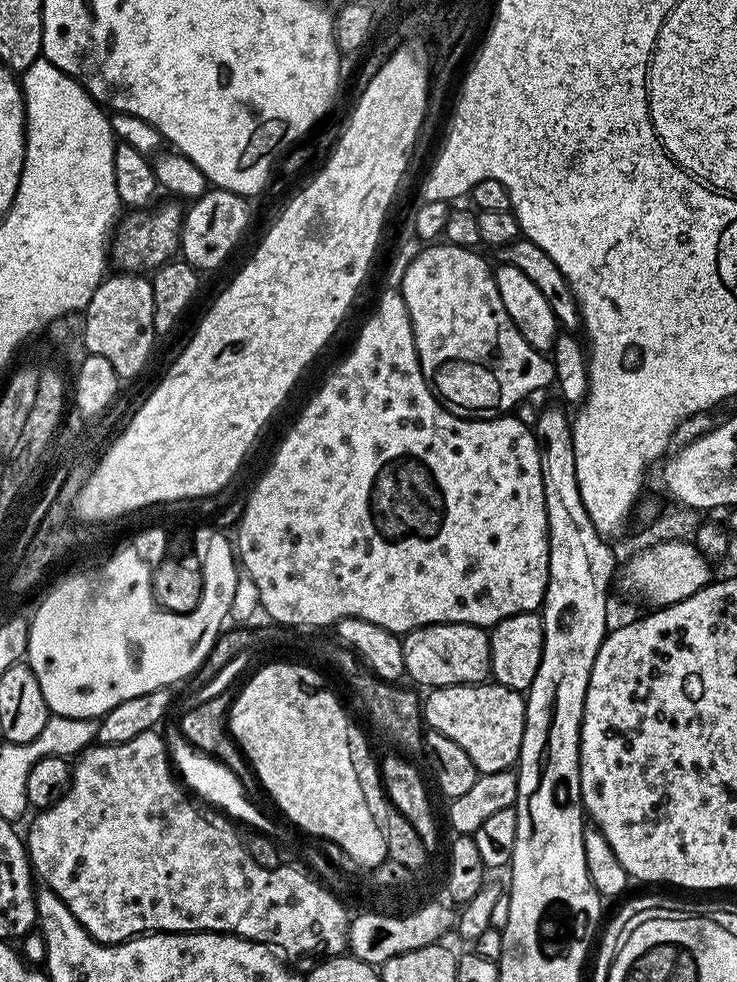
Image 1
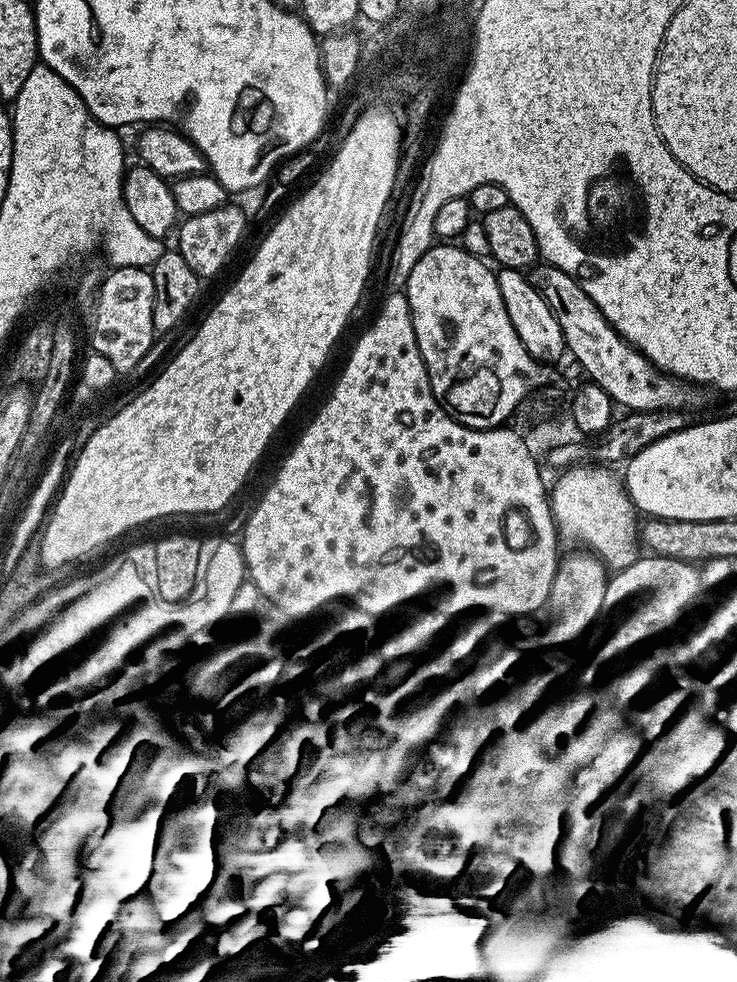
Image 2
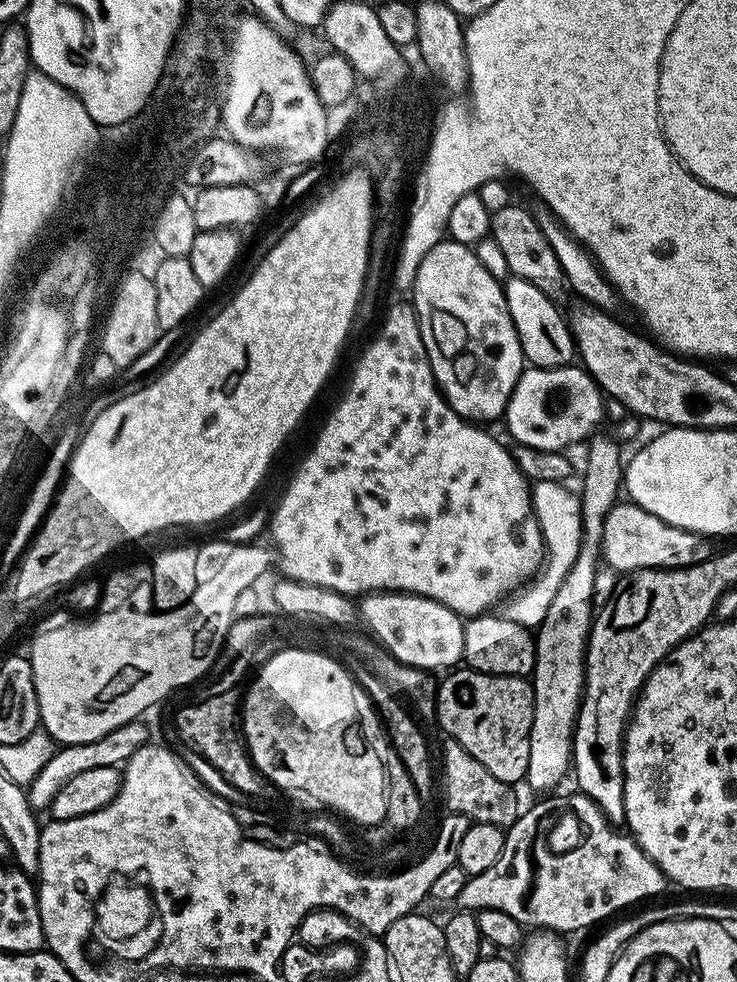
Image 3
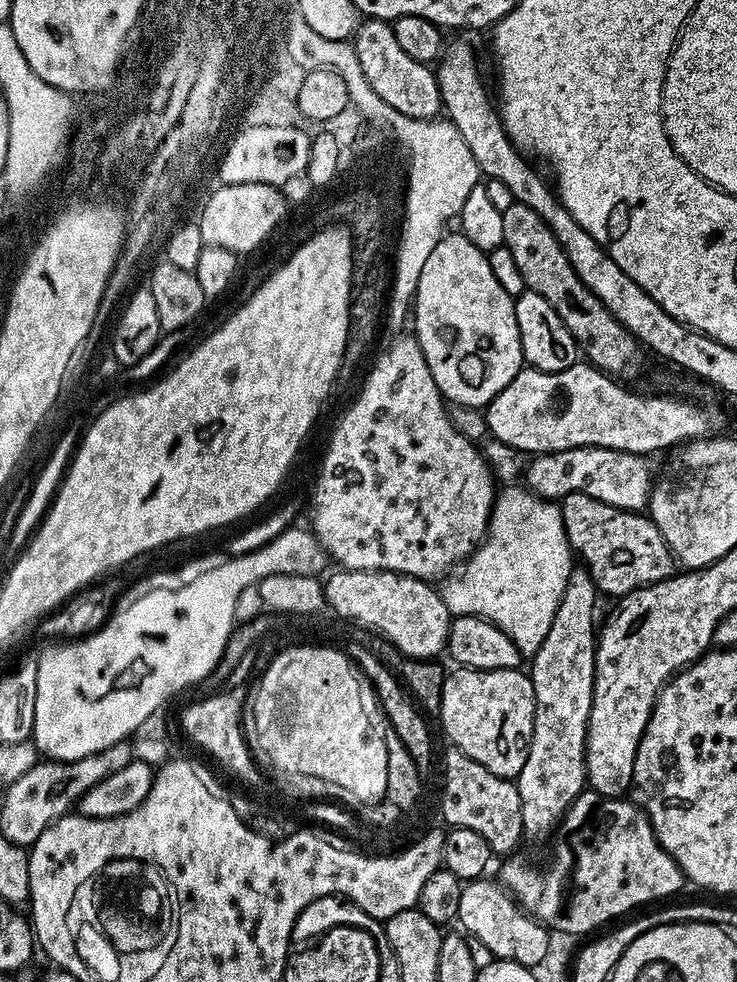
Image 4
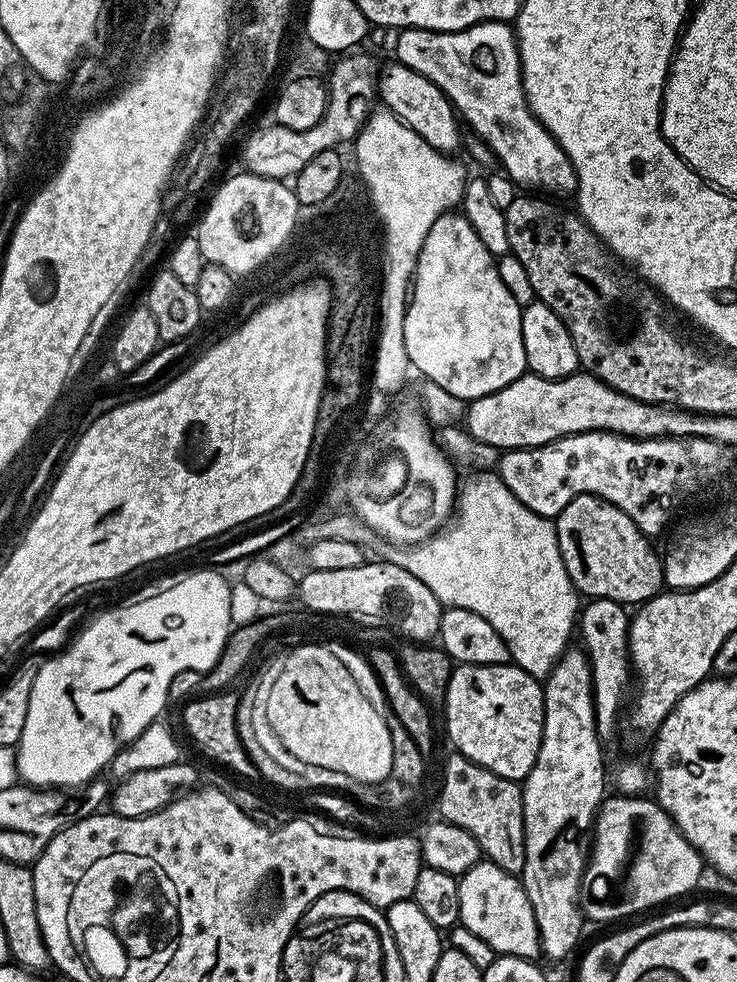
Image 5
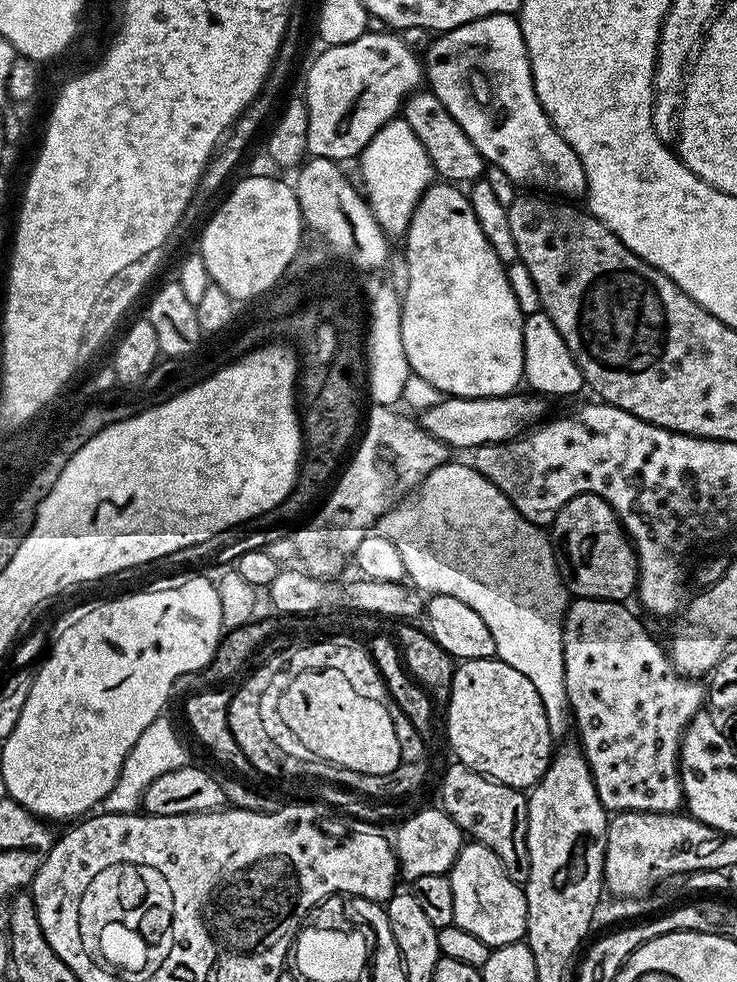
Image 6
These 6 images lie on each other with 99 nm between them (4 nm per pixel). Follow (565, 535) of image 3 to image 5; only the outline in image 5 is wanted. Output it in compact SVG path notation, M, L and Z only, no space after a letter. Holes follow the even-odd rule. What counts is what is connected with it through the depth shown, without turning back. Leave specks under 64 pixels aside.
M495 471L478 472L469 477L465 484L463 481L459 485L452 519L421 544L397 547L390 559L393 564L402 566L402 570L410 570L414 578L426 582L434 598L438 598L444 608L470 610L486 618L486 622L490 622L490 626L494 626L494 630L498 630L508 643L511 663L526 670L526 674L546 678L569 647L568 639L571 636L573 639L582 608L581 597L566 574L566 566L558 550L556 525L549 517L534 514L534 510L522 506Z

